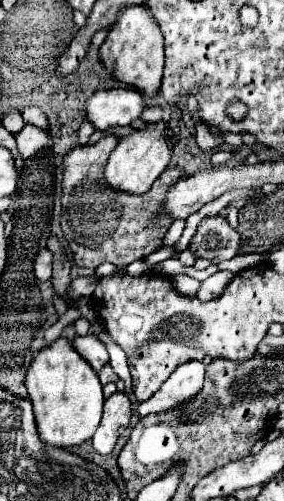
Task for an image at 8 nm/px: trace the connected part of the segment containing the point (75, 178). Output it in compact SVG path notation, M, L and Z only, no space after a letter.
M108 134L96 144L86 144L70 150L64 156L64 180L62 180L62 232L68 242L68 250L78 266L94 270L102 262L112 262L116 266L126 266L132 260L144 258L150 252L158 250L162 238L170 226L164 222L162 226L150 226L150 214L158 210L158 202L162 202L162 194L170 182L176 182L176 170L162 172L162 178L154 182L154 186L134 198L126 194L118 194L110 190L98 174L104 170L110 152L120 142L118 136Z

